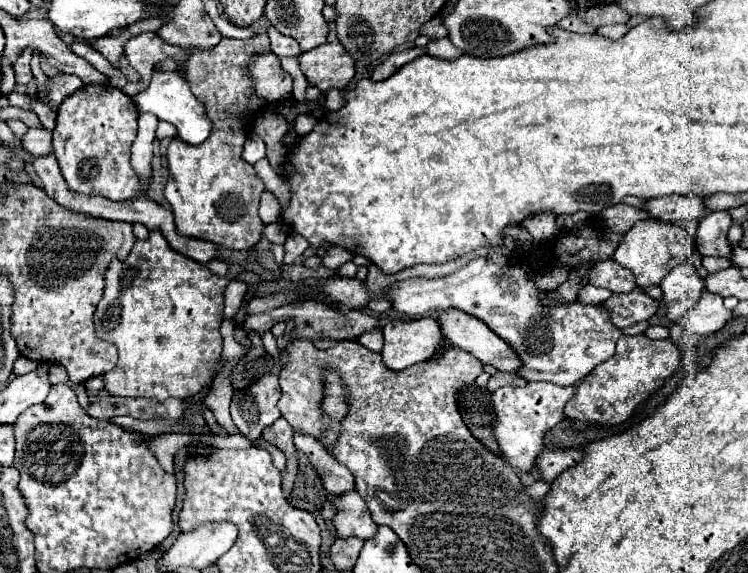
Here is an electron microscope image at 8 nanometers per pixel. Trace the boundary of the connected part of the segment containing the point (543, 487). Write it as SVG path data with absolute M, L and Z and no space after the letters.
M535 481L535 483L527 485L527 487L525 487L525 491L527 491L527 495L529 495L529 497L541 499L541 497L545 497L545 495L551 491L551 483L545 483L545 481Z

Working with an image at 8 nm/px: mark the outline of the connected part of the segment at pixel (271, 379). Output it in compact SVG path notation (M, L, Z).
M273 373L263 375L249 389L235 393L231 401L231 417L239 433L247 439L259 439L263 429L281 417L277 407L279 397L281 387Z

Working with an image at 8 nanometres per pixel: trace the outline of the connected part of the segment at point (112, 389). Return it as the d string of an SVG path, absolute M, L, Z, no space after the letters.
M159 229L149 231L147 239L137 239L123 261L113 259L105 273L103 299L99 301L93 317L95 333L105 341L115 343L119 349L119 363L103 377L105 391L121 397L153 397L157 401L199 395L211 379L223 349L219 325L223 315L223 293L231 279L231 273L225 277L215 275L209 267L173 251Z

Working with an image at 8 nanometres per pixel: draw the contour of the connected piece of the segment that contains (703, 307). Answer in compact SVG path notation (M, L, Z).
M705 293L703 301L699 301L699 305L695 305L695 309L691 309L691 313L687 313L687 317L679 321L679 325L687 327L695 335L709 337L721 331L729 321L731 321L731 311L725 309L723 297L715 293Z

